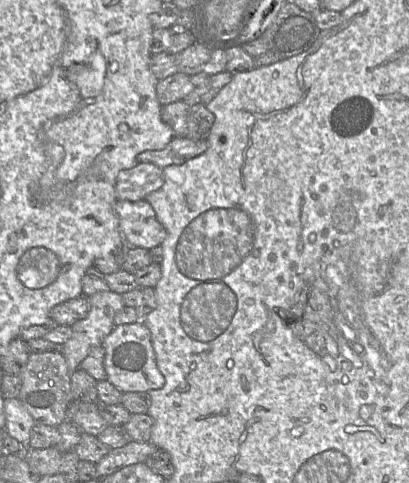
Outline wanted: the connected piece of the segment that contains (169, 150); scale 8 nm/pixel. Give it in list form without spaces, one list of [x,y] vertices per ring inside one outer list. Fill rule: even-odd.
[[[174,137],[161,150],[144,151],[137,156],[138,163],[153,163],[162,169],[171,165],[180,165],[204,153],[208,148],[207,140],[191,140],[186,137]]]

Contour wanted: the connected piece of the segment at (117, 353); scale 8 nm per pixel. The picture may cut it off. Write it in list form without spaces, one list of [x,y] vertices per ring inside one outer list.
[[[143,321],[115,326],[102,345],[107,380],[121,392],[147,392],[160,389],[165,378],[158,368],[150,330]]]

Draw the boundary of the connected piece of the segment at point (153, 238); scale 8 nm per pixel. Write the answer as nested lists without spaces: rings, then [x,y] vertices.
[[[146,200],[117,201],[115,213],[119,229],[130,247],[152,249],[161,245],[167,237],[164,226],[158,221],[156,213]]]

